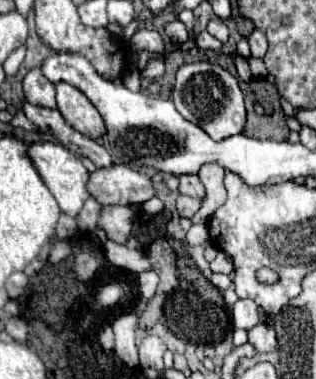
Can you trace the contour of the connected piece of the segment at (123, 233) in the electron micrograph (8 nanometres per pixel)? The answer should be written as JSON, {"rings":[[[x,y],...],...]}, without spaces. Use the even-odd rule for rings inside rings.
{"rings":[[[105,206],[99,218],[99,226],[107,232],[109,240],[117,244],[127,244],[131,238],[131,208],[127,206]]]}

